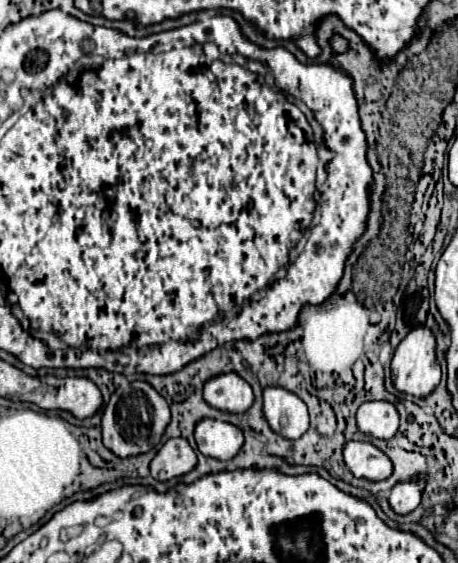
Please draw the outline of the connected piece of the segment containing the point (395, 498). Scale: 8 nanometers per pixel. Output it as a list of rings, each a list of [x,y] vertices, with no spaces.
[[[415,476],[413,480],[407,482],[397,482],[389,494],[389,502],[391,508],[399,514],[407,514],[411,510],[415,510],[421,502],[421,494],[425,488],[425,478],[423,476]]]

